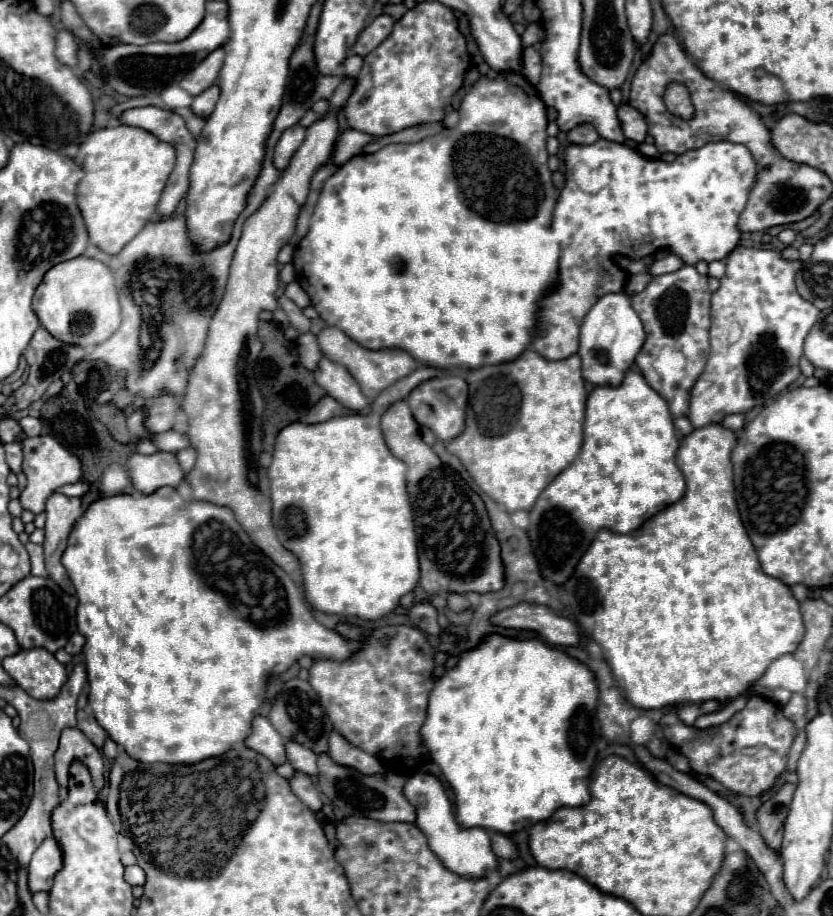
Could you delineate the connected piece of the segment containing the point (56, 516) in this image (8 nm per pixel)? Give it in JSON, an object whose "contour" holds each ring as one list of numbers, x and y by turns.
{"contour":[[53,493,45,503,45,515,47,523,43,549,47,573,53,581,57,581,57,585,61,585,61,589,65,589,65,593,73,593,71,579,67,577,67,571,61,565,61,555,67,547,67,537,73,523,77,521,77,517,81,517,81,499]]}

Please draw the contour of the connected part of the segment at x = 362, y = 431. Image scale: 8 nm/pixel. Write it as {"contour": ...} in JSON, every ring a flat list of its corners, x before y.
{"contour":[[421,365,409,377,385,389,371,403,373,411,367,415,349,413,315,425,295,421,279,431,273,463,267,469,273,499,273,525,285,549,301,561,305,597,313,609,377,621,391,613,405,593,415,589,419,581,419,561,413,511,405,483,407,465,389,453,379,419,393,401,407,397,417,385,443,373,443,369]]}

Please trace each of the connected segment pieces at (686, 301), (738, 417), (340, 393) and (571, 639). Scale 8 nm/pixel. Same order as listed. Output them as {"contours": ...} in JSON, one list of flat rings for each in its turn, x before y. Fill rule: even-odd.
{"contours":[[[683,265,681,269,667,273,667,275,659,275,653,277,649,281,649,285,631,297,631,305,637,311,637,315,641,317,643,327,647,329,647,341,643,345,643,349,639,351,639,355,635,357,635,365,641,369,643,377,647,379,647,383,663,395,661,391,661,379,657,377,657,371,653,369,653,351,655,347,663,347,669,345,677,351,683,351,683,355,687,357,687,377,675,387,675,391,671,391,671,395,667,397,669,409,673,417,681,417,687,415,687,407,689,407,689,389,693,387,693,383,697,381,697,377,701,375,707,359,709,359,709,315,711,315,711,293,707,287,707,277,699,275,695,271,693,265]],[[735,413,735,415,725,417,725,419,723,419,723,425,729,427,729,429,733,429,733,431,743,429,743,425,745,425,745,413]],[[321,357,319,367,315,369,315,381,327,391,327,395,335,397,341,405,351,411,361,411,369,403,351,373,343,365,333,363,327,357]],[[521,603,521,605,515,605,511,609,497,613,491,621,507,629,537,631,551,645,577,645,581,641,577,625,571,619,559,613,553,613,543,605]]]}

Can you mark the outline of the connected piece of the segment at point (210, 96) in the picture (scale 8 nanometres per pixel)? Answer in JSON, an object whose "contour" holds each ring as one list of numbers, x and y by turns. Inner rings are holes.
{"contour":[[211,85,209,89,205,89,201,95,193,97,193,103,191,103,191,109,199,115,199,117,209,117,215,109,219,101,219,87,217,85]]}

